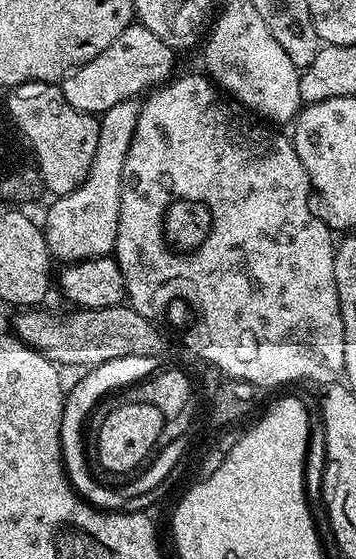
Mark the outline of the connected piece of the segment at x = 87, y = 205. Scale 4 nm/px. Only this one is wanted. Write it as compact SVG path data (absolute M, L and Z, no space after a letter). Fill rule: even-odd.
M130 99L115 103L100 116L99 138L96 139L95 156L88 178L75 191L63 197L56 196L43 220L50 258L57 260L58 257L61 263L72 263L110 256L118 238L123 163L135 135L135 123L141 114L141 107L140 100Z

